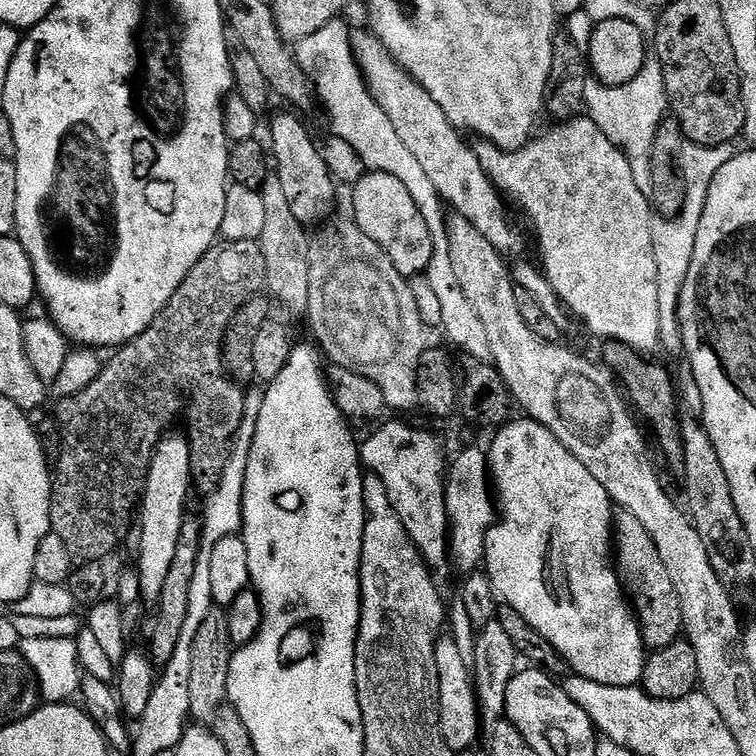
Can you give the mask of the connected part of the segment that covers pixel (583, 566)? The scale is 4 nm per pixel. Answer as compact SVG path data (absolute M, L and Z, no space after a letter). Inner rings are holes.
M523 419L505 423L496 432L492 449L488 448L486 452L490 469L490 479L484 483L486 496L502 510L504 507L508 514L508 522L502 516L492 527L496 533L508 524L505 540L489 539L484 548L483 563L492 581L492 591L503 603L518 611L537 635L564 657L569 669L577 672L577 677L606 686L639 685L643 678L646 649L640 636L640 622L620 587L620 577L614 571L611 552L614 505L598 478L578 462L578 458L549 428L544 428L534 419ZM548 552L558 552L558 556L568 560L568 568L574 570L572 584L568 584L568 580L560 580L560 576L556 576L556 568L548 568L548 564L560 564L556 556L548 560Z

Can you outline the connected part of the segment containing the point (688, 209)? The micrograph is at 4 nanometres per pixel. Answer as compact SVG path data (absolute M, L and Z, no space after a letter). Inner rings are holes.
M689 142L677 158L679 176L682 177L685 186L685 204L678 215L679 219L665 220L663 217L656 216L651 222L655 268L658 274L659 330L657 339L661 351L670 358L682 356L682 330L677 316L677 306L680 304L681 288L685 284L686 274L689 273L690 262L693 258L694 242L709 194L709 184L712 183L714 174L736 156L737 151L733 143L706 146ZM670 340L672 340L672 348L670 348Z

